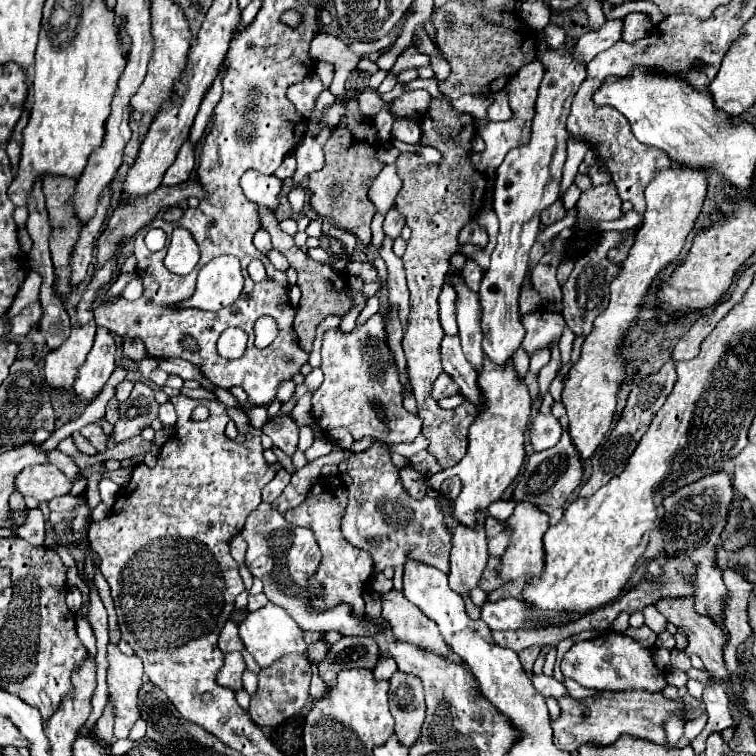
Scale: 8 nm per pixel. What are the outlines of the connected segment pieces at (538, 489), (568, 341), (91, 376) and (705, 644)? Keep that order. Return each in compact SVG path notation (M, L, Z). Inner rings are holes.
M563 432L559 444L555 448L549 448L545 452L535 452L529 456L527 464L523 466L521 474L517 476L517 484L513 488L511 500L515 502L533 502L533 506L541 508L549 516L549 524L557 524L563 516L565 502L569 494L579 486L583 476L583 466L579 460L579 454L569 440L569 432Z
M566 326L559 340L559 349L561 354L562 366L570 361L574 339L575 334L568 326Z
M99 326L93 348L75 376L73 388L79 398L93 400L101 392L111 372L115 370L115 354L117 354L115 336L107 328Z
M685 596L685 598L673 598L673 600L661 600L661 602L657 602L655 608L657 608L671 624L675 624L677 628L681 628L681 630L687 634L689 646L687 646L685 652L697 654L697 656L703 660L705 668L707 668L717 680L721 680L721 682L727 686L727 692L731 692L731 690L733 690L733 688L731 688L731 676L727 674L725 664L723 664L723 646L725 646L725 638L723 638L721 626L715 624L713 620L705 618L705 616L695 614L695 612L693 612L693 600L691 600L689 596Z

